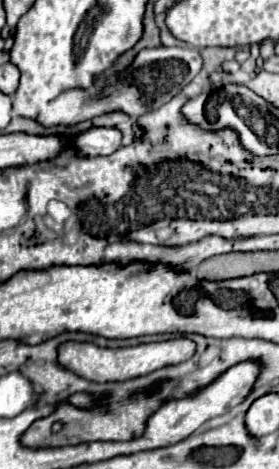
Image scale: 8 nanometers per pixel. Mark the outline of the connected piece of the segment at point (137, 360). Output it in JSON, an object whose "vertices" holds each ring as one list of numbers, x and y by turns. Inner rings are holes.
{"vertices":[[176,338,176,340,168,340,168,342,154,342,154,344,138,344,132,348,98,348,92,342,66,342,60,346,60,354,58,354,58,362,68,368,70,372,74,372,80,378,92,380,92,382,124,382,124,380,132,380,138,376,146,376,154,370,166,368,166,366,176,366,180,362,186,362,188,358,192,358,196,352,196,344,188,338]]}

